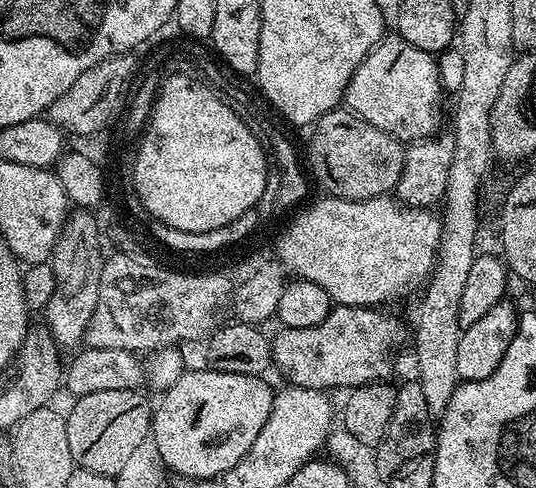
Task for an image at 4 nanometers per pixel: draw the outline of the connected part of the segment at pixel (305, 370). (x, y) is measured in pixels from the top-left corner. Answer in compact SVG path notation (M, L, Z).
M333 305L327 319L315 327L302 329L280 330L278 337L272 338L273 365L281 368L281 373L288 384L334 391L340 385L356 387L384 382L393 373L393 364L397 361L397 352L405 345L405 325L397 317L388 317L377 307L362 307L360 305Z

